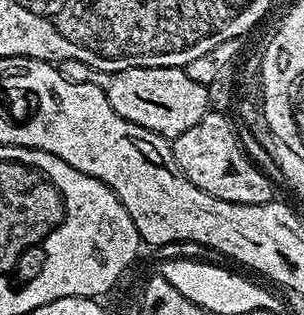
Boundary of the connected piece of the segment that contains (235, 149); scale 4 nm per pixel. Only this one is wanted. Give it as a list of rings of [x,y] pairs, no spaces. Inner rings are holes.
[[[208,112],[200,120],[200,124],[192,124],[188,132],[173,139],[172,149],[176,164],[180,164],[180,172],[196,184],[208,196],[216,196],[220,200],[228,200],[236,204],[264,204],[275,201],[275,183],[270,181],[251,161],[242,149],[235,124],[229,122],[222,114]]]

